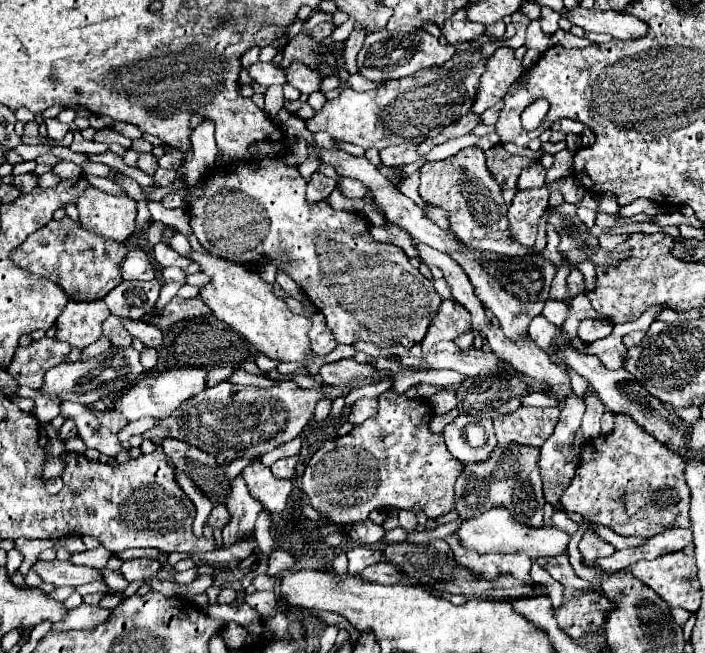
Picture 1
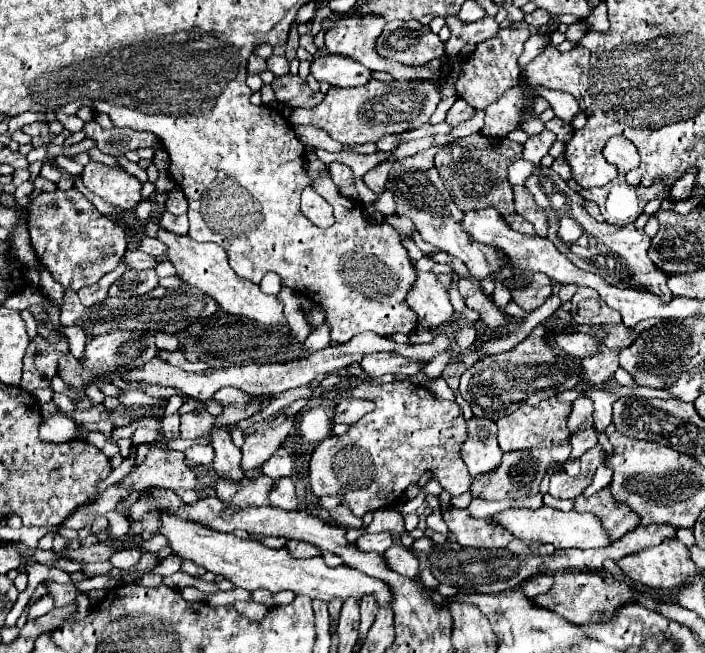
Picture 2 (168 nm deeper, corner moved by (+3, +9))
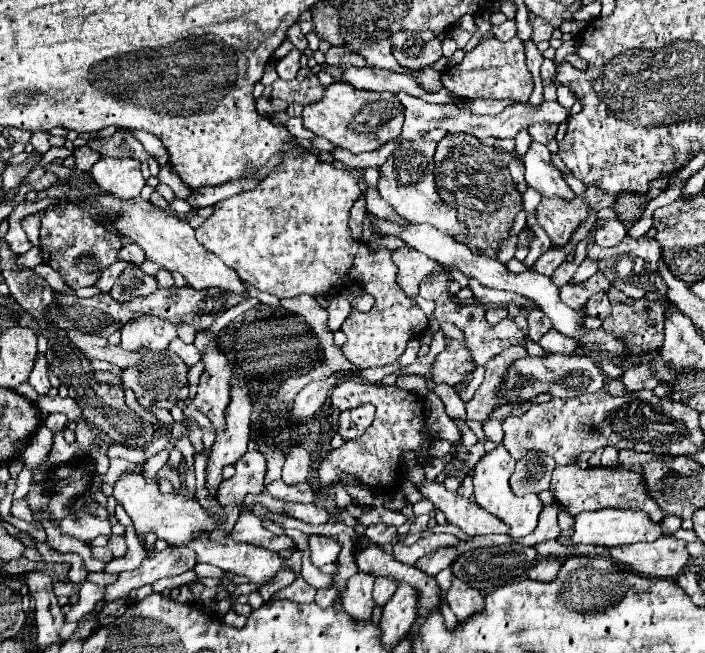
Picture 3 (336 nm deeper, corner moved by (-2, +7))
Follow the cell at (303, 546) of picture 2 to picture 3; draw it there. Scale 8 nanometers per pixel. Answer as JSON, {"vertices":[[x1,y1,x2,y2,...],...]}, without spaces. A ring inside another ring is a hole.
{"vertices":[[310,536,308,538,308,552,310,560,314,566,322,568,324,564,332,564,338,558,340,544,334,538,324,538,324,536]]}

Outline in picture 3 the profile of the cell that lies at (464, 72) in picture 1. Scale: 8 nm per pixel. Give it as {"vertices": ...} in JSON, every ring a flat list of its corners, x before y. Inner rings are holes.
{"vertices":[[334,82,326,88,326,94,320,102,304,106,302,120,304,126,316,136,330,140,340,148,348,148,352,154,360,154,366,150,376,150,400,134,404,122,404,108,390,92,368,92,344,82]]}

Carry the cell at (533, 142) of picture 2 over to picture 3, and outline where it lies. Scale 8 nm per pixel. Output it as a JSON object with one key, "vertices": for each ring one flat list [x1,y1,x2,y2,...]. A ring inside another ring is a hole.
{"vertices":[[534,124,532,128,528,128,532,142,540,142,540,144,548,144,556,136,556,130,558,130,556,124]]}

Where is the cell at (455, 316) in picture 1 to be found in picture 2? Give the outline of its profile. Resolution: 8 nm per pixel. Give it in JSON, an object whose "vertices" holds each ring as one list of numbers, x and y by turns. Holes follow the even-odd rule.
{"vertices":[[419,272,413,288,407,294,407,304,419,314,419,324,425,330,435,330,453,318,453,306,447,296,451,276,435,272]]}

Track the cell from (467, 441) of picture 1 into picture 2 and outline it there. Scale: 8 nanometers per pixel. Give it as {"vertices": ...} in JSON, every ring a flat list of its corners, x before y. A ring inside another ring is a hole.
{"vertices":[[487,418,467,420,469,438,461,446,463,460,471,478,493,472,501,464,501,448,497,444,497,426]]}

